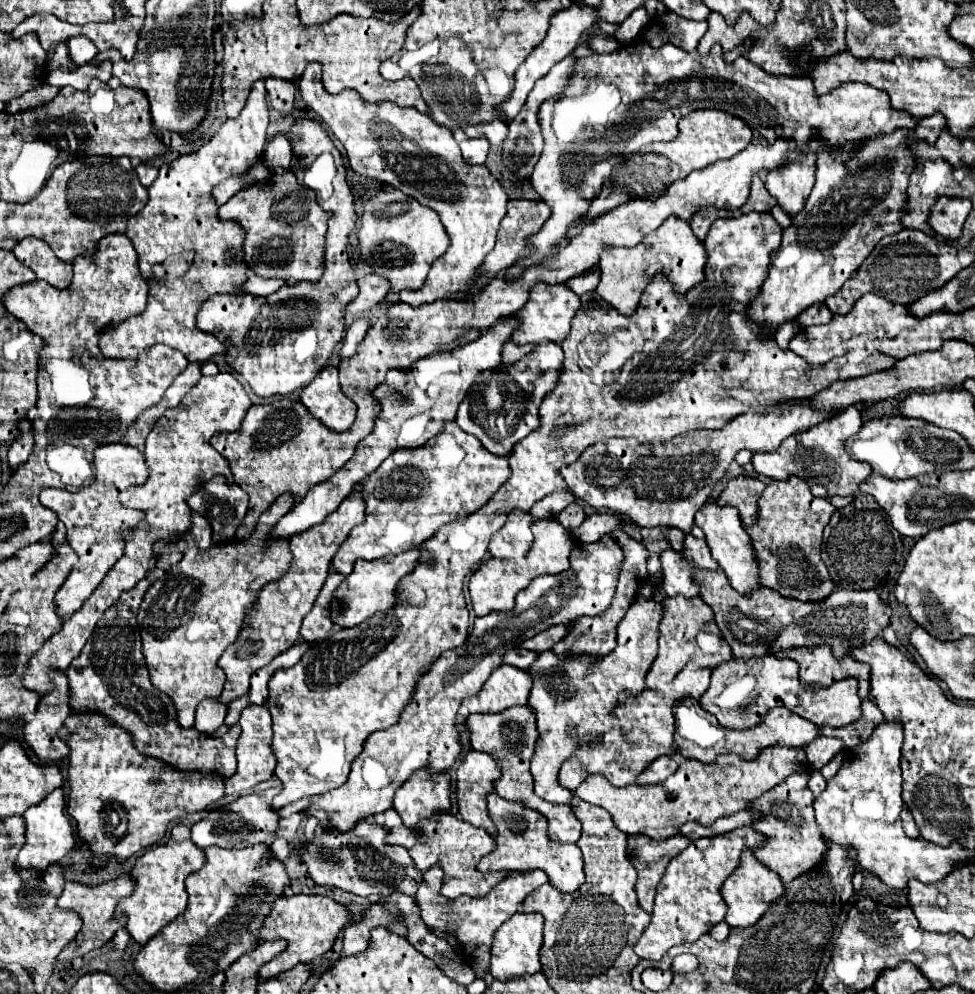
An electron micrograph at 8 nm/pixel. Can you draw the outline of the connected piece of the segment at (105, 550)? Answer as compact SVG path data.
M122 442L104 444L94 450L94 482L78 492L62 492L58 488L44 488L40 492L42 506L56 512L58 520L66 526L68 542L78 552L78 562L74 564L70 576L60 586L60 590L54 596L56 602L56 614L60 618L66 618L74 614L88 594L102 582L110 566L122 556L124 550L124 530L130 526L136 526L144 514L138 510L128 510L118 502L118 494L126 490L128 486L138 486L146 482L148 468L144 456Z

